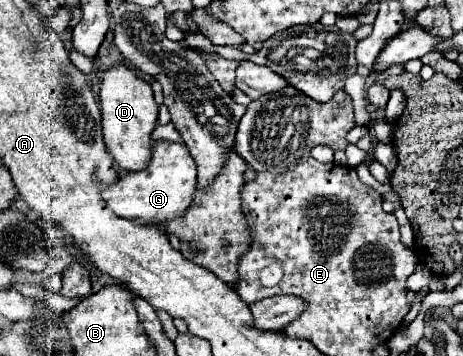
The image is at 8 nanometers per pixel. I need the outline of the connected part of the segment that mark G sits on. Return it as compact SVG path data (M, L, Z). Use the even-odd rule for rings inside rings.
M155 141L153 159L147 169L137 173L121 173L119 181L103 189L103 197L113 213L141 221L141 225L163 225L165 221L185 215L185 209L193 205L193 193L197 191L197 165L189 149L181 143Z

